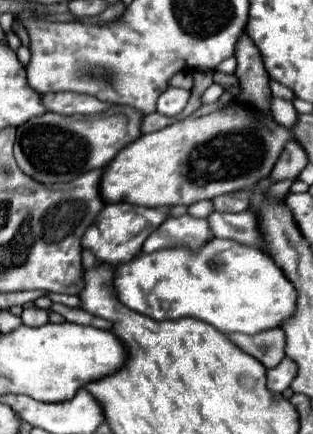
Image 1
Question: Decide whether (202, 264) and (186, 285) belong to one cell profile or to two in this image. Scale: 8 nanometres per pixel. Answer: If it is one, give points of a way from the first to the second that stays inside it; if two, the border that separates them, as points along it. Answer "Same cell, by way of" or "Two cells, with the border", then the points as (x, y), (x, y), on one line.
Same cell, by way of (202, 284)

